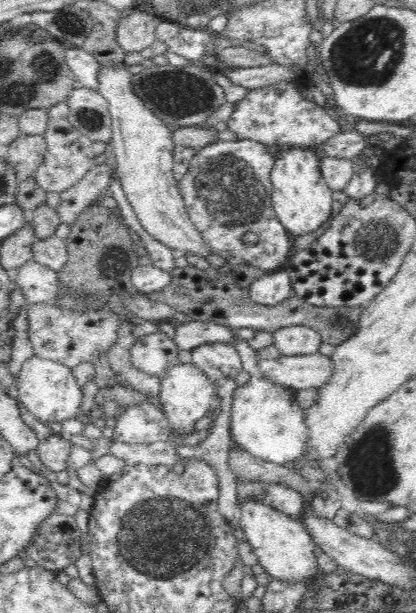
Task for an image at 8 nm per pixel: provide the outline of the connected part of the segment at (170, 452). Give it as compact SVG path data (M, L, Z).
M113 441L110 444L109 454L125 461L127 465L165 465L171 469L179 464L185 465L185 459L177 454L178 444L165 441L153 444L125 444Z

